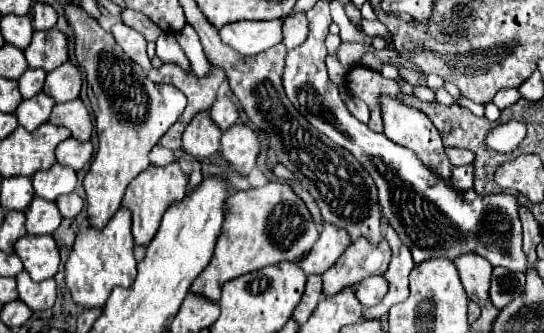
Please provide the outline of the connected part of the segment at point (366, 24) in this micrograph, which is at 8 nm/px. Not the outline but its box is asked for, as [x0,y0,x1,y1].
[359,19,392,41]

